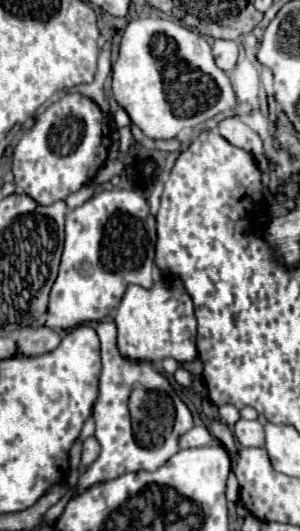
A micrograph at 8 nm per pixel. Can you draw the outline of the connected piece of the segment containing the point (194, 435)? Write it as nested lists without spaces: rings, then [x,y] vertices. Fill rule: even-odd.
[[[199,425],[199,427],[193,427],[191,431],[187,431],[181,439],[179,439],[179,447],[181,449],[187,449],[187,447],[207,447],[213,443],[213,437],[209,435],[209,431]]]

